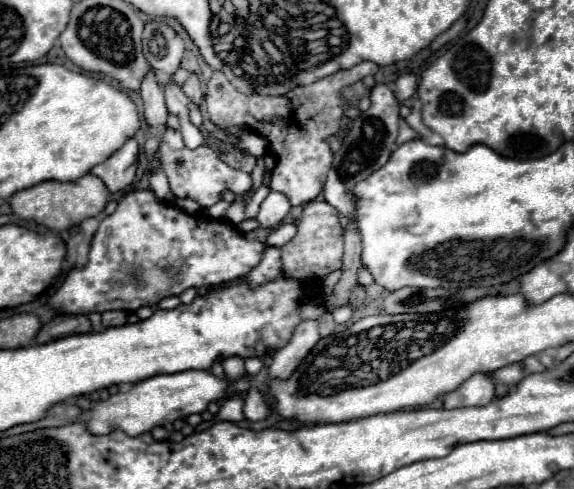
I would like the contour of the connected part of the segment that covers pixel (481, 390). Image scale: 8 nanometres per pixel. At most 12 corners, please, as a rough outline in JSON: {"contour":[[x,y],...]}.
{"contour":[[472,375],[444,395],[444,407],[484,407],[494,397],[488,375]]}

